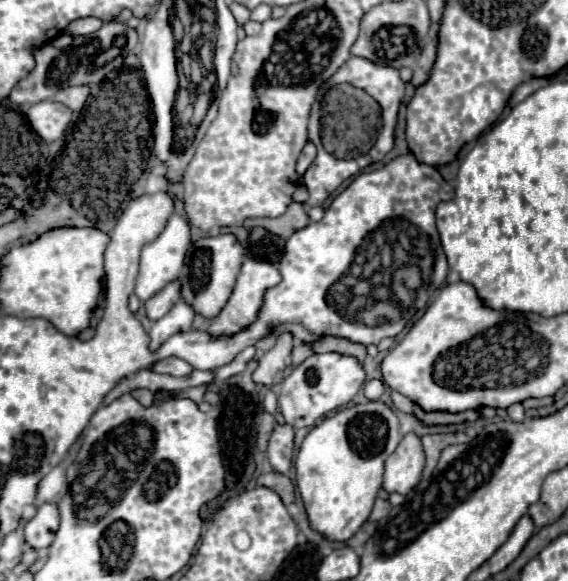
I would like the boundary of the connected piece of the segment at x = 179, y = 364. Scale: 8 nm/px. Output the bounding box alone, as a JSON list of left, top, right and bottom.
[152,357,192,377]

